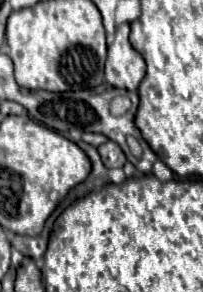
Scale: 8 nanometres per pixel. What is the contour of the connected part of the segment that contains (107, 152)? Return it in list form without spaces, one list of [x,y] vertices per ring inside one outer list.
[[[107,140],[105,144],[99,146],[99,154],[101,154],[101,160],[107,168],[121,168],[127,162],[123,150],[111,140]]]

